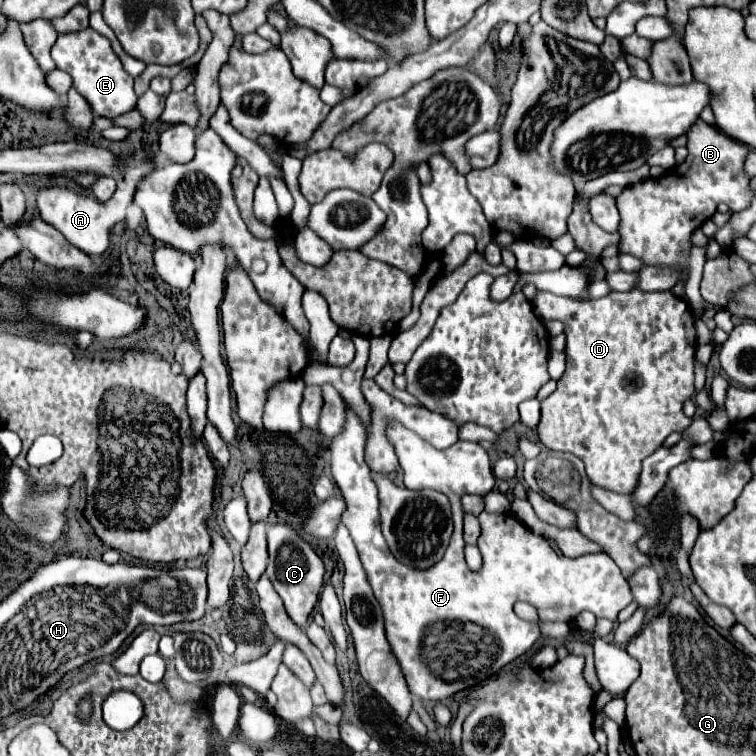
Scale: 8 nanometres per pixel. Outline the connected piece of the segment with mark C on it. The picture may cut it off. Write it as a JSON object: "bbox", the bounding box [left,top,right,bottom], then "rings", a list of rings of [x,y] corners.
{"bbox":[265,524,325,628],"rings":[[[285,524],[267,526],[267,542],[269,542],[269,564],[265,574],[271,580],[277,594],[283,598],[289,618],[299,628],[305,628],[309,614],[313,612],[323,588],[323,574],[325,574],[323,560],[291,526]]]}

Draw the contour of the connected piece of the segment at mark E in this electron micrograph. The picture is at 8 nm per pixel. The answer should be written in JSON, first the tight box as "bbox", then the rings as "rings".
{"bbox":[51,28,137,118],"rings":[[[93,28],[59,36],[51,56],[57,68],[73,78],[73,88],[89,102],[91,112],[95,116],[117,118],[137,106],[137,96],[133,92],[133,78],[123,70],[121,60],[113,52],[109,40],[93,32]]]}

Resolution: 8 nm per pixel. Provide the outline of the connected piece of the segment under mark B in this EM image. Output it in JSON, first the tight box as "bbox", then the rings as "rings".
{"bbox":[615,120,755,268],"rings":[[[697,120],[687,132],[689,156],[683,164],[669,170],[661,178],[649,178],[641,184],[627,186],[615,198],[617,210],[623,210],[619,226],[621,244],[619,252],[637,256],[645,266],[683,266],[687,268],[687,256],[691,248],[691,234],[705,218],[711,218],[717,204],[725,202],[731,212],[745,210],[755,196],[749,190],[751,178],[741,172],[747,148],[745,144],[731,140],[721,130]]]}

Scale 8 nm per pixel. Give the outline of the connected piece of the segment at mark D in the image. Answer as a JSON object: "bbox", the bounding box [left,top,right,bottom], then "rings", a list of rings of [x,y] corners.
{"bbox":[533,290,695,494],"rings":[[[543,290],[533,298],[535,314],[543,320],[561,320],[565,326],[567,372],[557,382],[557,390],[541,402],[541,422],[537,438],[549,448],[571,452],[585,462],[587,476],[599,488],[633,494],[641,474],[641,462],[651,456],[671,432],[683,432],[691,418],[683,414],[683,404],[693,396],[695,378],[695,318],[689,304],[673,292],[611,292],[599,300],[571,300]]]}

